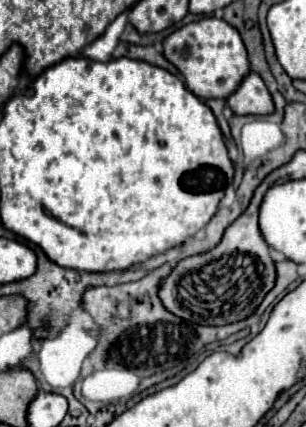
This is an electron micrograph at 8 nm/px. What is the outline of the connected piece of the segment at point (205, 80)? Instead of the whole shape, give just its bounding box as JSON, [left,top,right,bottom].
[164,17,250,101]

